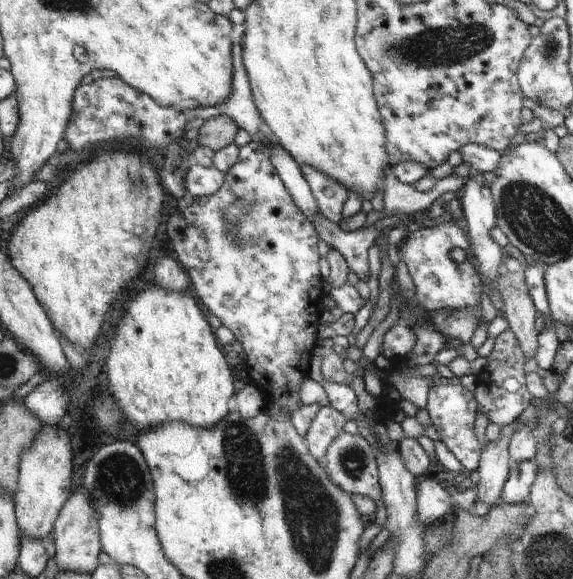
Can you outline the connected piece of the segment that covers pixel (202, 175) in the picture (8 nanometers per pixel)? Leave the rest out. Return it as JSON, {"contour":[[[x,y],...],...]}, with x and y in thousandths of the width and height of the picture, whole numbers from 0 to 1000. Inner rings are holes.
{"contour":[[[337,276],[330,287],[323,318],[326,328],[344,344],[373,337],[387,323],[393,306],[394,301],[375,285],[370,288],[351,287]]]}

